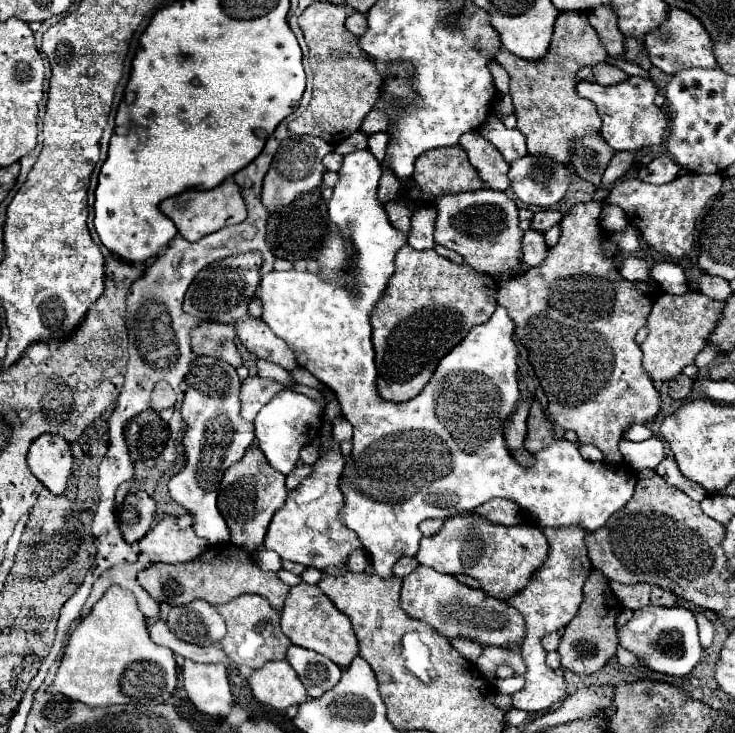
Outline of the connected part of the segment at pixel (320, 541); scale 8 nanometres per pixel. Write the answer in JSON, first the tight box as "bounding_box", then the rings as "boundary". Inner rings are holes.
{"bounding_box":[265,423,361,571],"boundary":[[[331,423],[321,425],[321,435],[329,435],[329,443],[333,443],[333,447],[329,447],[329,451],[323,451],[321,457],[313,463],[311,475],[305,477],[297,489],[289,491],[285,505],[273,515],[265,537],[265,547],[277,551],[281,559],[295,561],[305,567],[317,567],[321,571],[329,567],[341,567],[351,551],[361,549],[359,537],[339,519],[339,509],[343,505],[339,477],[345,459],[341,455],[339,441],[333,437],[331,429]]]}

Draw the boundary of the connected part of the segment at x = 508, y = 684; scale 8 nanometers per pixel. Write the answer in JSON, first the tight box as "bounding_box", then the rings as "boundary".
{"bounding_box":[497,675,523,695],"boundary":[[[513,675],[509,679],[497,679],[497,691],[503,695],[513,695],[523,687],[523,677]]]}

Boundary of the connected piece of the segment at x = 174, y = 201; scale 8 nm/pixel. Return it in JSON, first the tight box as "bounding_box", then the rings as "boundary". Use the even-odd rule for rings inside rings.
{"bounding_box":[159,179,247,241],"boundary":[[[225,179],[219,187],[209,189],[209,191],[189,189],[185,193],[179,193],[175,197],[165,199],[159,207],[175,223],[175,227],[179,229],[179,233],[187,241],[199,241],[201,237],[205,237],[209,233],[215,233],[215,231],[219,231],[223,227],[243,223],[245,217],[247,217],[247,207],[243,203],[239,185],[233,179]]]}

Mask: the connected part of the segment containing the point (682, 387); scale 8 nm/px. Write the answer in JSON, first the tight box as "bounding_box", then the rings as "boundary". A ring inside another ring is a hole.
{"bounding_box":[669,375,693,399],"boundary":[[[677,375],[673,381],[669,381],[669,395],[673,399],[685,399],[693,391],[693,381],[687,375]]]}

